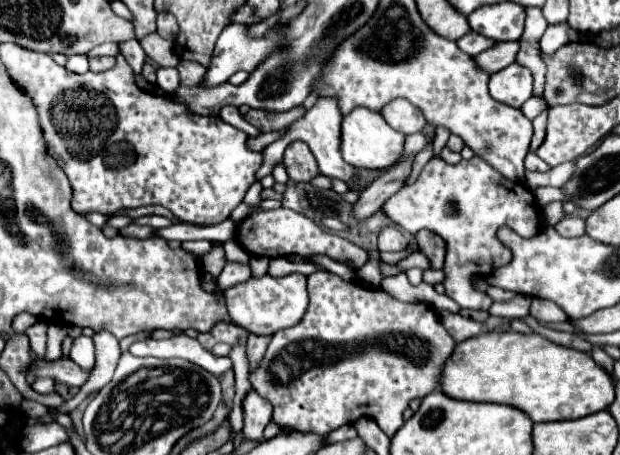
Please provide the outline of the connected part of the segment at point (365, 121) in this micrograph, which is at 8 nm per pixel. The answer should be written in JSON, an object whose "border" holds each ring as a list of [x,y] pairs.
{"border":[[[358,107],[354,111],[350,111],[344,119],[342,119],[342,137],[340,137],[340,151],[342,151],[342,159],[348,161],[362,161],[362,163],[350,163],[354,167],[366,167],[366,169],[384,169],[390,167],[402,153],[402,145],[404,145],[404,135],[394,131],[380,113],[370,111],[366,107]]]}

